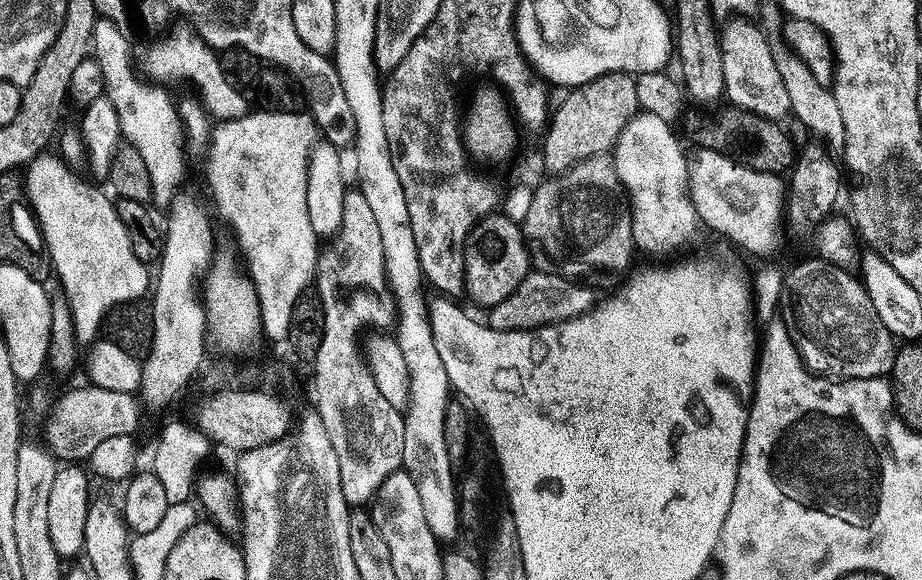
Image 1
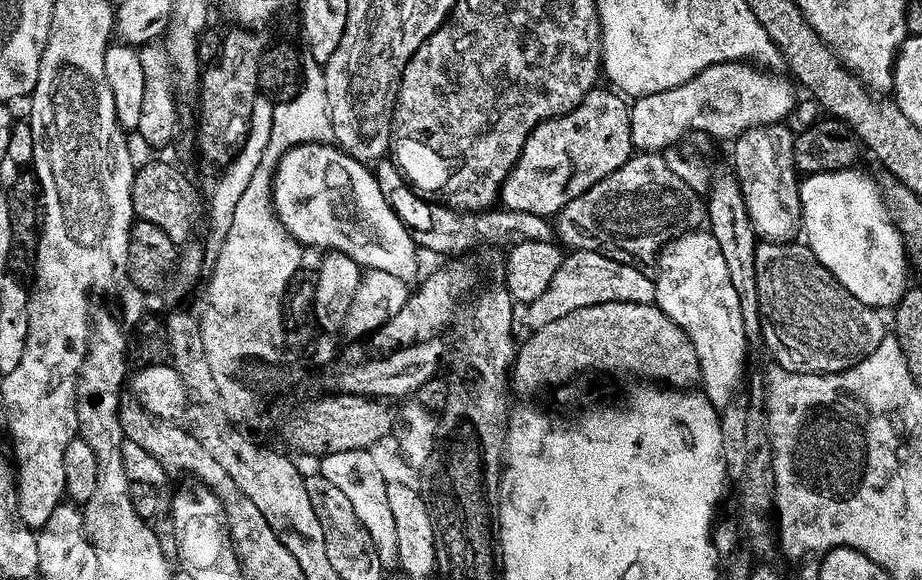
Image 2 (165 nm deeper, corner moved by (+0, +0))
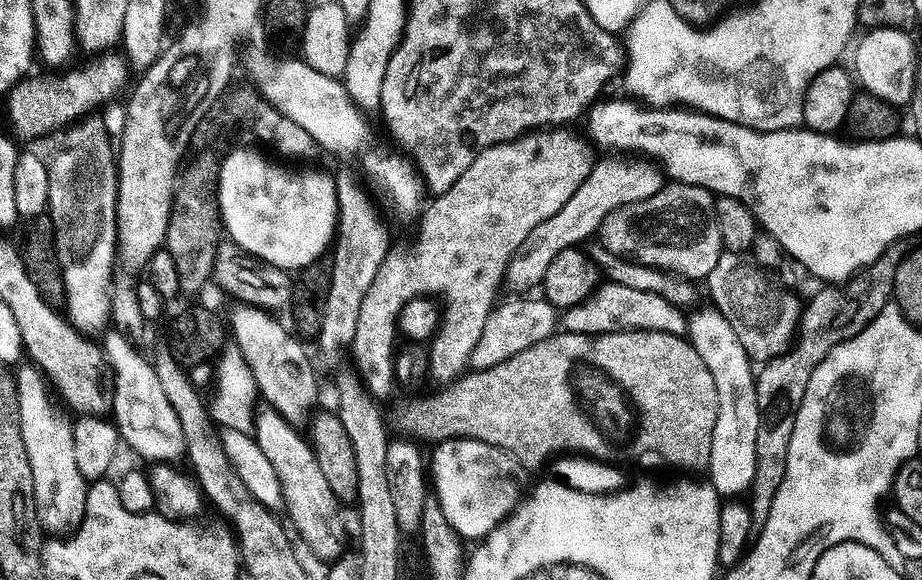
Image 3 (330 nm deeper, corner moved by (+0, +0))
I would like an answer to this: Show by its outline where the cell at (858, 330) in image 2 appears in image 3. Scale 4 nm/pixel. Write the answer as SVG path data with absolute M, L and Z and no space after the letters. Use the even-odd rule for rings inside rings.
M732 258L721 260L720 265L708 275L706 287L717 300L718 311L734 326L734 334L741 336L746 354L757 365L763 366L792 348L800 330L802 301L792 296L796 294L791 291L779 292L766 277L751 276L736 268L735 262Z

